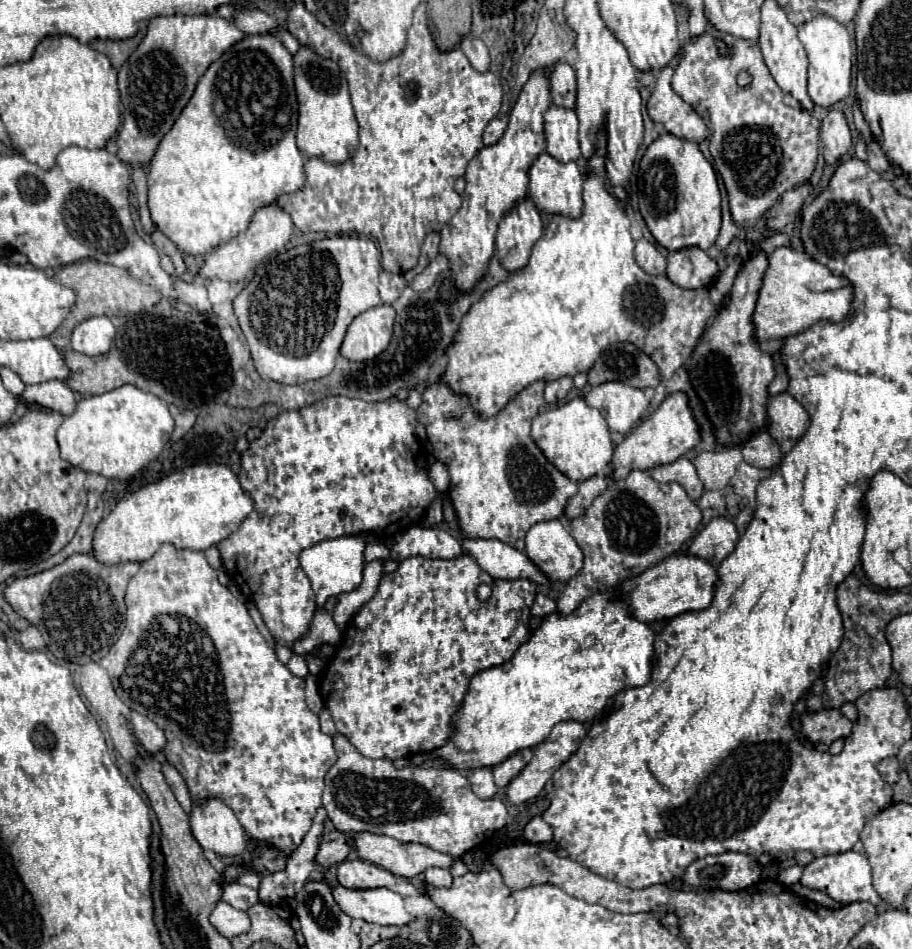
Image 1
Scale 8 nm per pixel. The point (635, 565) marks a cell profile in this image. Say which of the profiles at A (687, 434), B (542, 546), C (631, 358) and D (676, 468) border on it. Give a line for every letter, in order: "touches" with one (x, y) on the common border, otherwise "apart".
A: touches (630, 471)
B: touches (578, 548)
C: apart
D: touches (671, 482)

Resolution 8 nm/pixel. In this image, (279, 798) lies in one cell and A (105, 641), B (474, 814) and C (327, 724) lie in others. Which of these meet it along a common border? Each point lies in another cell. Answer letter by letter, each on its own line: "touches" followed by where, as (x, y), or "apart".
A: touches (124, 615)
B: touches (328, 769)
C: touches (320, 726)

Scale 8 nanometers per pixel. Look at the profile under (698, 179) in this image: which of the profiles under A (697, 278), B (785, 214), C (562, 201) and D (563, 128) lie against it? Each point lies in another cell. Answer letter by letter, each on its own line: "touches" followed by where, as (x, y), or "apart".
A: touches (686, 247)
B: apart
C: apart
D: apart

